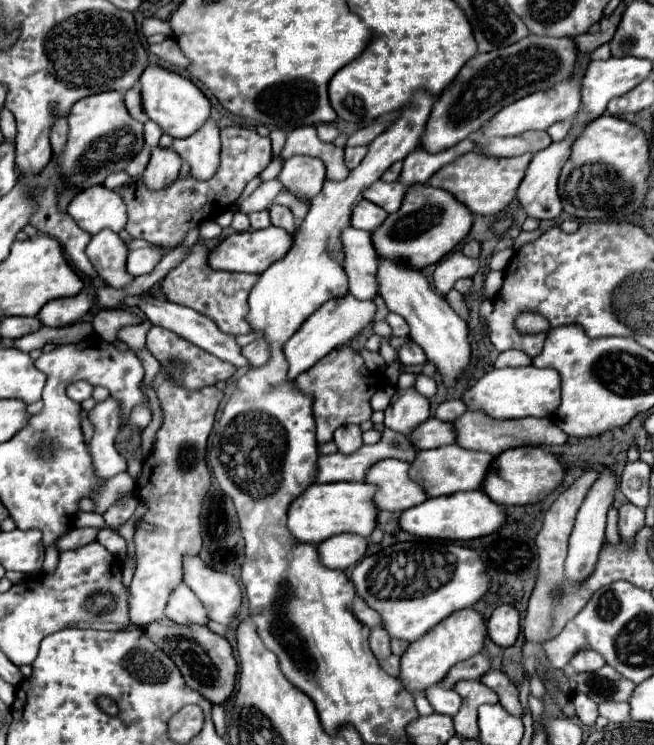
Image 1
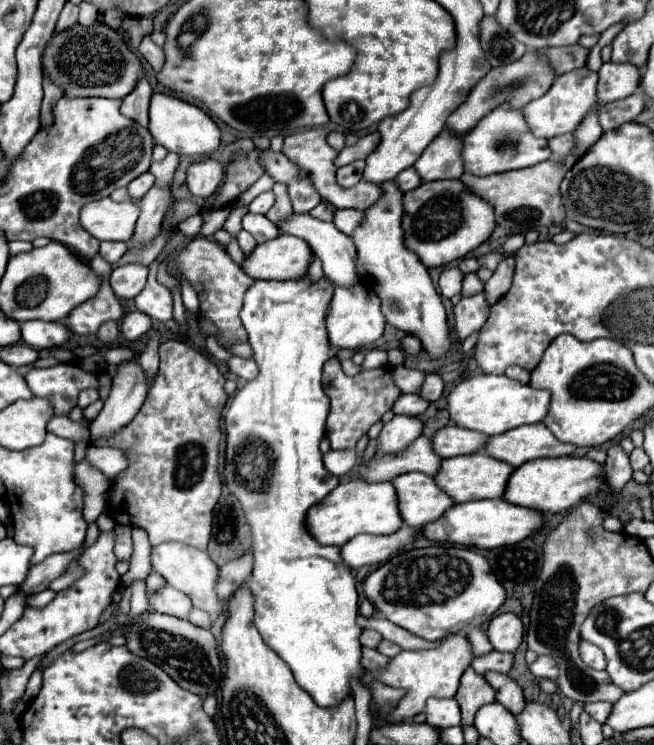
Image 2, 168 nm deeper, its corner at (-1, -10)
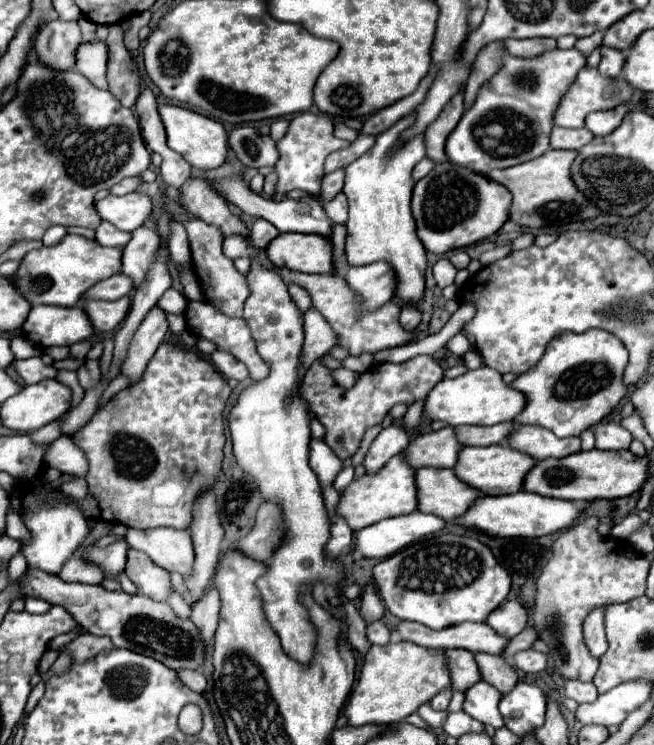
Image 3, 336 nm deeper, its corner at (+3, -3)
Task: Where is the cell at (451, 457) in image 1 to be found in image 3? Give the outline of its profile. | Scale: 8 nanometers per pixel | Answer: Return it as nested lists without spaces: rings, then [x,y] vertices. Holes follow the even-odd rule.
[[[497,444],[497,446],[465,446],[459,452],[459,462],[453,468],[455,474],[467,482],[473,488],[479,488],[486,495],[505,495],[515,493],[523,488],[523,480],[527,472],[535,466],[537,462],[529,456],[523,454],[509,444]]]

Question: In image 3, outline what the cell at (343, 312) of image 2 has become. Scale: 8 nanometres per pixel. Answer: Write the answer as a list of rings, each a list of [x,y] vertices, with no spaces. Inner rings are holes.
[[[385,260],[363,266],[351,266],[345,274],[345,280],[363,298],[365,310],[375,310],[389,302],[395,296],[397,288],[395,270]]]

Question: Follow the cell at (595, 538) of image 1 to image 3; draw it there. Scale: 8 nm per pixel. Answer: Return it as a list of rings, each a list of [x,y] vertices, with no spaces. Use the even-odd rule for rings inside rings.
[[[601,420],[601,424],[593,426],[593,432],[597,450],[625,450],[633,440],[631,432],[613,420]]]

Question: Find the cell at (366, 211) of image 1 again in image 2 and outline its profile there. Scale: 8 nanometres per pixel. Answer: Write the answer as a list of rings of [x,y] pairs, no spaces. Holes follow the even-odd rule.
[[[341,209],[341,211],[335,211],[333,223],[335,223],[335,227],[341,233],[353,235],[355,227],[359,227],[363,223],[363,211],[357,211],[357,209]]]

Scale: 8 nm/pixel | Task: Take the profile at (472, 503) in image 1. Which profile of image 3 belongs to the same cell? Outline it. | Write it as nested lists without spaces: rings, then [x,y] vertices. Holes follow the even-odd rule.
[[[519,490],[507,496],[485,496],[483,500],[477,500],[461,518],[455,520],[455,524],[475,526],[485,534],[499,538],[537,538],[571,528],[581,512],[583,510],[571,500],[543,498],[539,494]]]

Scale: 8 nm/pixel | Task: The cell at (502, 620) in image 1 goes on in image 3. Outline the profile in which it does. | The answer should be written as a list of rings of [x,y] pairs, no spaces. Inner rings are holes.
[[[507,600],[489,614],[487,624],[501,636],[513,638],[527,626],[527,610],[519,602]]]

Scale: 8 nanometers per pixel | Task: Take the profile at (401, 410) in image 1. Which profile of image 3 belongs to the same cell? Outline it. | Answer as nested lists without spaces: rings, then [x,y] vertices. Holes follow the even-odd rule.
[[[389,426],[389,428],[381,430],[381,434],[373,440],[373,444],[369,448],[369,454],[363,462],[365,472],[367,474],[379,472],[385,466],[385,462],[389,462],[401,450],[405,450],[407,444],[409,444],[409,438],[407,438],[407,432],[403,428]]]

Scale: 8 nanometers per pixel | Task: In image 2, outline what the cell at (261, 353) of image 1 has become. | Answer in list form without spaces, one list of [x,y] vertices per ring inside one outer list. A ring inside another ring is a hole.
[[[231,357],[229,361],[227,361],[227,367],[235,373],[235,375],[239,375],[239,377],[243,377],[245,381],[251,381],[255,375],[257,375],[257,363],[253,361],[253,359],[243,359],[243,357]]]

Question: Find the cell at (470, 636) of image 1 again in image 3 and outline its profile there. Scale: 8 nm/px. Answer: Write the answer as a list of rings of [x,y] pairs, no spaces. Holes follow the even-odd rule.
[[[389,642],[385,646],[371,646],[365,654],[361,678],[349,694],[343,714],[351,726],[389,726],[405,720],[417,712],[423,702],[429,702],[437,692],[451,684],[449,672],[445,672],[443,650],[421,648],[413,642]]]

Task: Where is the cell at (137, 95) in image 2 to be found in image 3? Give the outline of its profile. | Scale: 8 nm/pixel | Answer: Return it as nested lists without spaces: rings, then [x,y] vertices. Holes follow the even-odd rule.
[[[119,24],[109,26],[107,36],[109,64],[107,64],[107,82],[109,92],[127,108],[131,108],[139,94],[139,80],[131,70],[131,52],[123,44],[123,28]]]

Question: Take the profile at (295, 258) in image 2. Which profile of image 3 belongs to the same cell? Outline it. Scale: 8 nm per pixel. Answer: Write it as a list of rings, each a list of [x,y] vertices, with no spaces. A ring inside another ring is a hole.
[[[279,234],[265,252],[275,266],[297,272],[331,274],[335,266],[333,242],[319,234]]]

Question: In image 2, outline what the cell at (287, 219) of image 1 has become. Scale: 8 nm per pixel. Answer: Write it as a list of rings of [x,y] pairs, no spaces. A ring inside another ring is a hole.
[[[275,183],[275,187],[273,187],[273,193],[275,193],[275,197],[277,197],[277,201],[275,201],[275,205],[269,209],[269,213],[267,213],[267,217],[279,227],[285,219],[289,219],[289,215],[293,213],[293,209],[291,209],[291,201],[289,201],[289,197],[287,197],[287,191],[285,191],[285,185],[281,185],[281,183]]]

